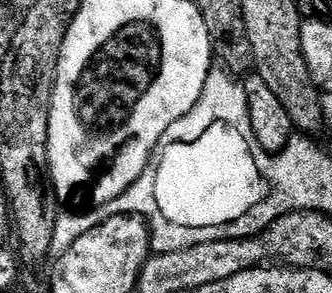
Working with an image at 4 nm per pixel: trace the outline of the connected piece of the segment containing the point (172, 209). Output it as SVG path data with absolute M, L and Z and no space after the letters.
M224 121L214 122L210 132L206 132L194 148L166 148L166 164L156 164L162 172L162 180L156 176L152 180L159 210L170 219L167 221L171 225L178 225L179 228L220 227L246 217L252 206L265 201L268 196L268 185L256 168L253 152L248 138L236 130L236 125L228 125Z

